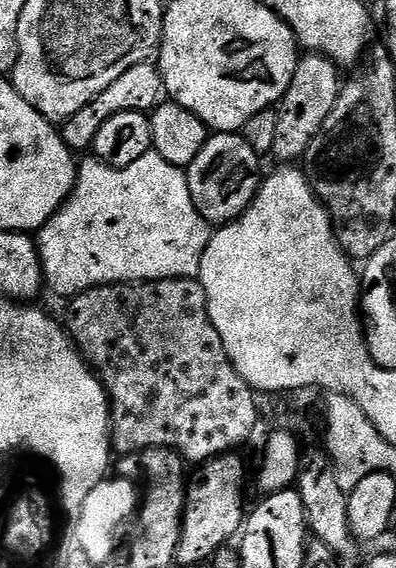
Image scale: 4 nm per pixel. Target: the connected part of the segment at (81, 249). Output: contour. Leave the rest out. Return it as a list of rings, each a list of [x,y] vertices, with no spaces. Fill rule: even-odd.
[[[149,151],[134,163],[119,167],[106,165],[99,159],[91,160],[86,162],[85,165],[83,162],[79,166],[76,175],[76,186],[72,189],[72,194],[60,206],[58,212],[35,234],[34,240],[37,249],[40,250],[40,266],[44,272],[45,286],[49,290],[52,288],[58,296],[64,297],[63,299],[71,299],[77,297],[80,293],[96,289],[99,285],[122,285],[133,281],[165,281],[166,279],[174,279],[175,277],[199,278],[200,260],[208,246],[210,225],[209,222],[204,220],[204,216],[194,207],[194,199],[190,195],[190,187],[188,186],[187,172],[179,165],[166,163],[166,159],[162,159],[162,155],[158,155],[155,151]]]

